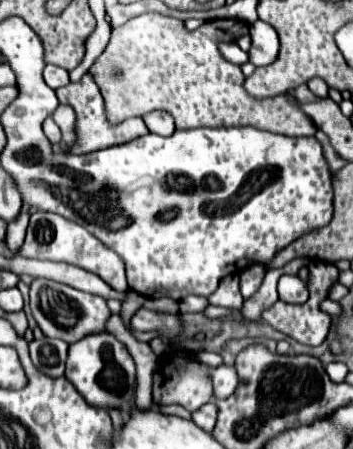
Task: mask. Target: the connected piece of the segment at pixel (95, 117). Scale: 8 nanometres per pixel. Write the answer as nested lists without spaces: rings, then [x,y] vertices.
[[[84,75],[78,83],[70,83],[66,87],[60,87],[56,91],[60,103],[70,103],[70,107],[74,107],[76,113],[76,131],[78,131],[78,139],[74,143],[74,147],[70,149],[70,153],[74,155],[84,155],[90,151],[100,151],[104,147],[114,147],[114,145],[122,145],[128,141],[134,141],[142,135],[148,135],[148,127],[140,117],[132,117],[122,121],[120,125],[108,125],[106,121],[106,111],[104,111],[104,99],[98,91],[98,87],[94,85],[92,75]]]

